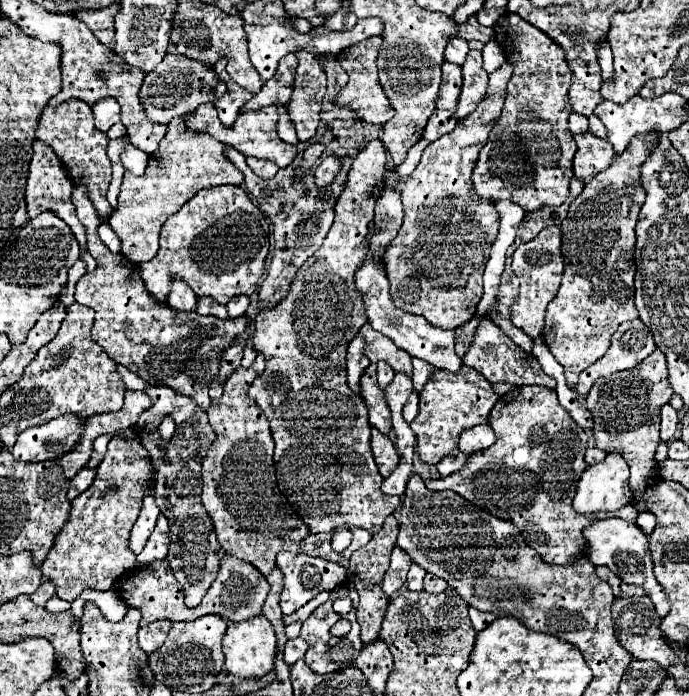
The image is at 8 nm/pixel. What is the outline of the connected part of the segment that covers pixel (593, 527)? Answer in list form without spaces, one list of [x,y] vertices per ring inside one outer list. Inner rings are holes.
[[[608,518],[608,520],[592,522],[584,530],[584,534],[586,534],[586,540],[590,542],[590,546],[588,546],[588,560],[592,564],[596,564],[596,566],[598,564],[608,566],[626,584],[634,584],[634,586],[644,588],[648,592],[648,598],[658,608],[660,618],[664,618],[668,614],[668,602],[666,602],[662,586],[656,582],[656,578],[652,574],[652,554],[650,554],[648,534],[644,530],[640,530],[636,524],[626,522],[626,520],[618,520],[618,518]]]

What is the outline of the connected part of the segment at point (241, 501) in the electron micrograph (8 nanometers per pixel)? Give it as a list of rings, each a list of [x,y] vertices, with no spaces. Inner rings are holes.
[[[258,354],[254,364],[250,368],[238,368],[224,384],[224,396],[220,400],[212,400],[210,408],[208,408],[208,418],[210,418],[210,426],[216,432],[216,440],[214,446],[210,446],[206,458],[202,460],[202,504],[208,512],[208,516],[214,522],[214,532],[218,542],[222,544],[222,548],[226,550],[226,554],[236,556],[240,560],[246,560],[250,564],[254,564],[264,576],[268,576],[274,568],[276,568],[276,554],[284,552],[284,550],[292,550],[292,552],[302,552],[302,546],[296,546],[300,542],[304,542],[310,534],[308,526],[304,524],[304,520],[294,514],[288,504],[286,498],[280,494],[278,486],[276,486],[276,476],[274,476],[274,462],[272,462],[272,450],[274,450],[274,440],[268,428],[268,420],[262,412],[262,408],[250,400],[248,396],[248,388],[252,384],[252,380],[264,370],[264,356]]]

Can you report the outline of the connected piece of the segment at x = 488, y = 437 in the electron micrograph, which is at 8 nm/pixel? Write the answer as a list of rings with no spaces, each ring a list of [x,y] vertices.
[[[478,424],[462,432],[460,450],[486,450],[496,442],[496,434],[488,424]]]

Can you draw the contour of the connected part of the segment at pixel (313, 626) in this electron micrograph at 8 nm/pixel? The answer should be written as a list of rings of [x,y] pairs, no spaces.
[[[359,597],[352,599],[353,608],[352,612],[346,614],[346,618],[351,623],[351,630],[348,632],[348,636],[344,638],[336,638],[330,634],[330,628],[342,618],[340,614],[336,614],[332,610],[332,604],[326,602],[324,606],[318,606],[308,620],[304,620],[302,624],[302,638],[308,642],[308,652],[304,656],[304,662],[318,674],[328,674],[328,672],[338,672],[338,670],[344,670],[344,668],[350,668],[354,664],[354,660],[358,658],[360,650],[362,650],[362,640],[360,640],[360,624],[356,619],[356,608],[358,606]]]

